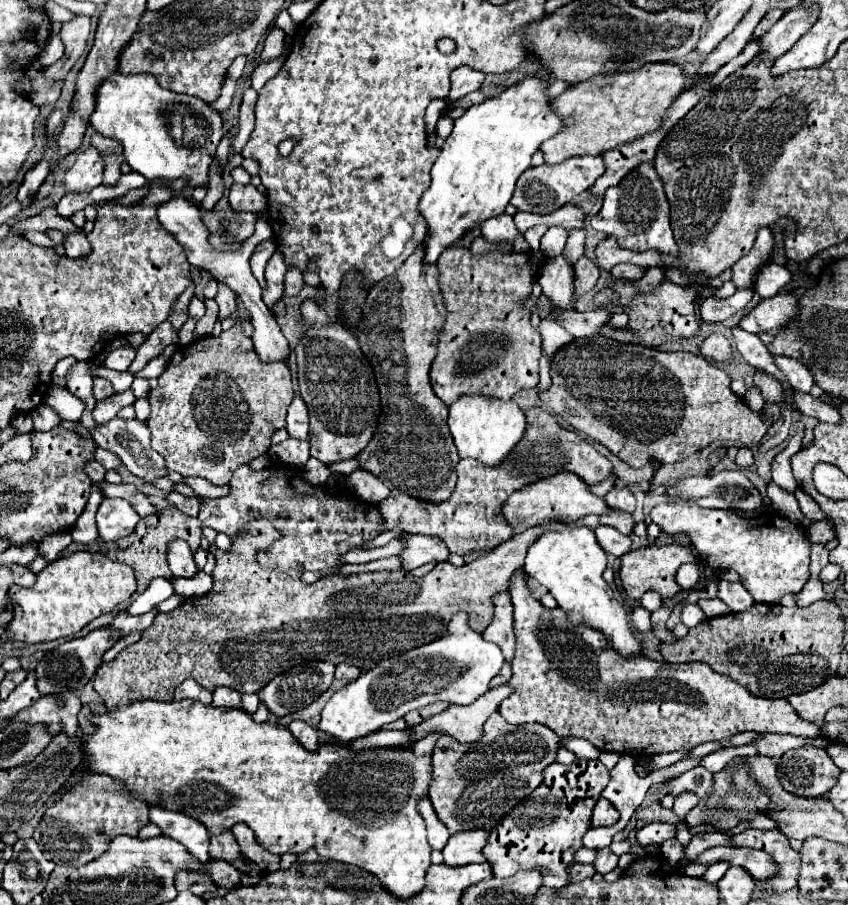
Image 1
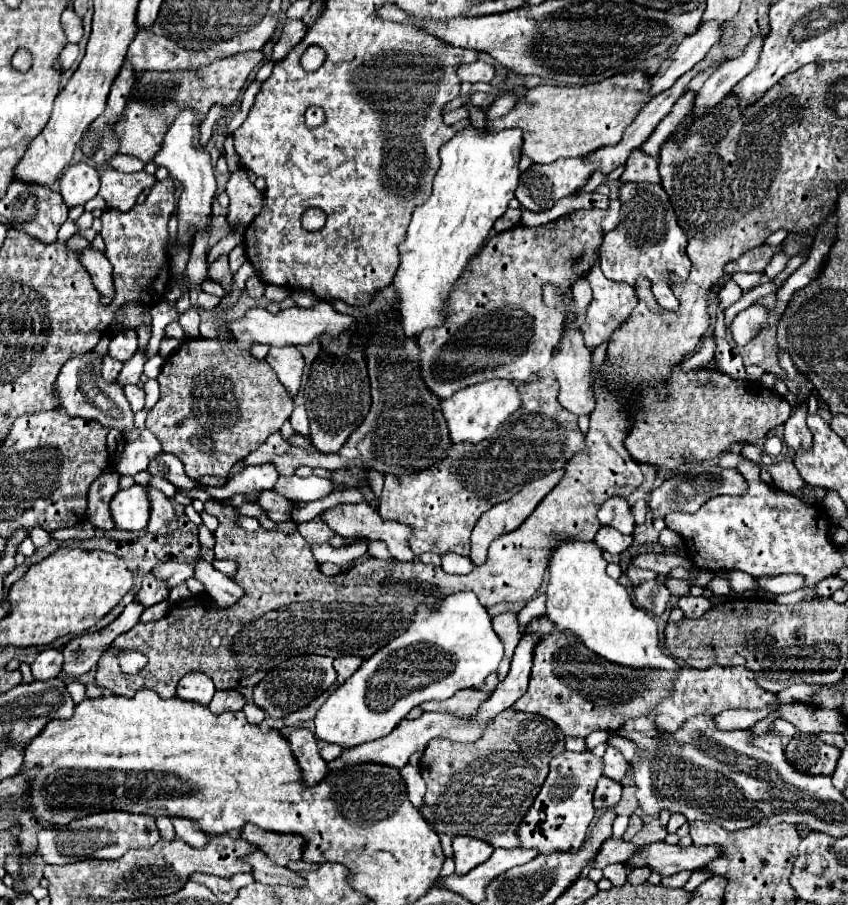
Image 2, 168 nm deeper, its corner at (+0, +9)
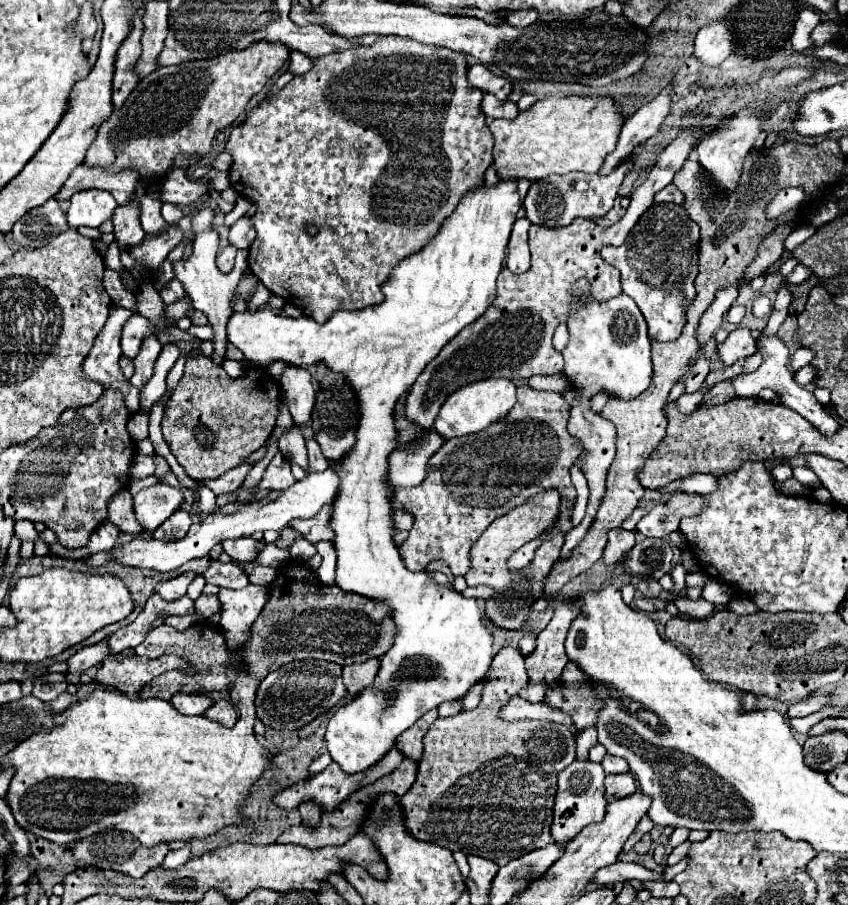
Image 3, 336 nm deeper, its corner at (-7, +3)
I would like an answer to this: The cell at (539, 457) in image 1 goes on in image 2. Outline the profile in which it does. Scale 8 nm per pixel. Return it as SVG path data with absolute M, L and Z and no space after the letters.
M543 376L527 384L521 384L519 386L521 408L509 416L509 420L501 426L501 430L497 430L497 434L479 444L453 444L449 450L449 458L425 472L411 476L387 474L383 498L379 504L381 518L405 522L415 528L409 546L417 556L423 552L443 554L447 550L469 556L469 534L483 512L487 512L493 504L503 502L509 496L517 494L527 482L541 478L553 470L565 468L569 458L573 458L573 454L585 448L585 434L579 428L569 430L569 426L561 426L561 422L569 422L569 412L561 410L561 404L557 402L557 390L559 390L557 380L553 376Z

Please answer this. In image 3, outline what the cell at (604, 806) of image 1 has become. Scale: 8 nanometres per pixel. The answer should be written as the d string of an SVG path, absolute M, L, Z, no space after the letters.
M630 772L626 774L608 774L604 780L606 786L606 800L618 800L622 796L630 796L636 792L636 780Z

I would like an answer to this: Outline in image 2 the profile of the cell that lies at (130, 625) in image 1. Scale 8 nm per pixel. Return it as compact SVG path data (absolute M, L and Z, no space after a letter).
M149 572L145 578L143 578L143 584L139 588L139 592L135 594L135 602L141 602L143 608L149 608L153 604L159 604L163 600L167 600L169 596L169 590L163 582L157 582L153 578L153 574Z

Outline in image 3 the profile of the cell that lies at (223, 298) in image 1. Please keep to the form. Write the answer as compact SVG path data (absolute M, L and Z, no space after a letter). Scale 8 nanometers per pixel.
M226 246L226 248L218 254L218 258L216 258L218 268L220 268L224 274L228 274L228 272L234 268L234 258L236 258L236 248L234 248L234 246Z

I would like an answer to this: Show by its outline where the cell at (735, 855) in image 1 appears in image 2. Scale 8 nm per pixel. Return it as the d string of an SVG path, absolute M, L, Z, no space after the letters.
M655 842L643 846L635 856L629 858L633 866L651 866L661 876L671 876L681 870L697 870L713 862L721 850L717 846L669 846L667 842Z

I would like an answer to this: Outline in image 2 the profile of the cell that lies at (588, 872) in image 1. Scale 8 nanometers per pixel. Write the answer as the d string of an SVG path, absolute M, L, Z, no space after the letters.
M609 838L607 844L603 844L601 850L597 852L597 858L593 858L591 866L593 868L605 868L607 864L613 864L613 862L625 862L637 850L639 850L639 846L635 846L631 842L625 842L623 838L621 840Z

